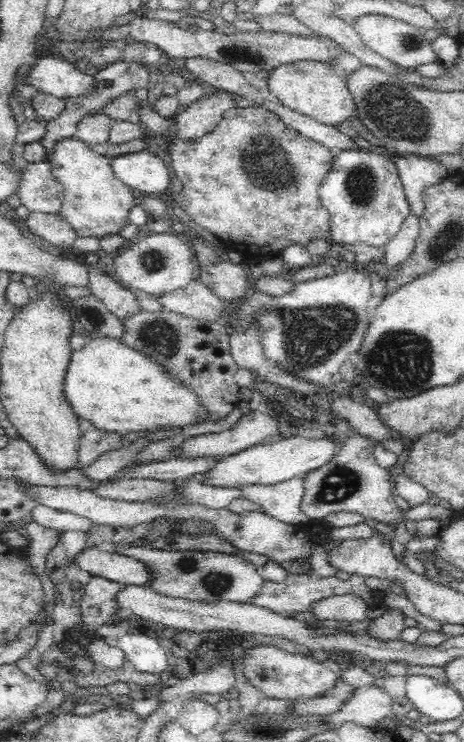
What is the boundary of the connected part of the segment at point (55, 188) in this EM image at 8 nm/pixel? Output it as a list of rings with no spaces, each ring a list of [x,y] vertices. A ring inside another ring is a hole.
[[[50,162],[29,163],[22,172],[18,196],[30,213],[56,214],[63,201],[63,186],[52,174]]]

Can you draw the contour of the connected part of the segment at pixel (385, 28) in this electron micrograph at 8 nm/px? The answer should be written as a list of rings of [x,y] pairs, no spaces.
[[[370,14],[358,18],[352,25],[356,29],[356,33],[360,35],[364,45],[404,69],[415,70],[424,64],[439,62],[433,46],[424,38],[424,31],[402,20],[392,19],[390,16]]]

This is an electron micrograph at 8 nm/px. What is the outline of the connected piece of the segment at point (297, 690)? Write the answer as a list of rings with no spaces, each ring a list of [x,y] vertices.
[[[255,646],[246,649],[242,655],[242,670],[247,680],[271,699],[306,700],[323,696],[336,688],[339,675],[316,662],[308,654],[292,653],[286,647]]]

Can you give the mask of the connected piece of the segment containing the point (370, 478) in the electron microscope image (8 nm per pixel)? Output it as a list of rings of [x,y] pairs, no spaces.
[[[353,428],[347,431],[346,438],[341,438],[339,450],[334,455],[334,458],[318,468],[318,470],[312,470],[304,476],[305,481],[305,494],[302,500],[302,511],[308,515],[308,519],[311,522],[322,522],[326,516],[333,513],[340,512],[352,512],[362,515],[364,518],[374,519],[378,522],[388,524],[390,528],[396,530],[399,524],[402,524],[404,520],[407,520],[405,512],[395,504],[393,494],[394,483],[390,481],[390,475],[388,470],[380,467],[374,459],[374,447],[375,445],[366,437],[360,435],[360,433]]]

